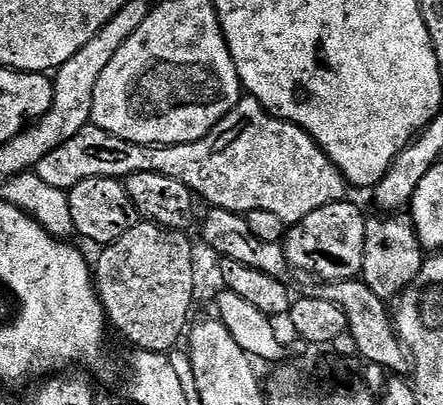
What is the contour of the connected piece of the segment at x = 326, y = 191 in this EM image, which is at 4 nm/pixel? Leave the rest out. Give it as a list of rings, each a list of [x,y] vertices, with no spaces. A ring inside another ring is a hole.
[[[240,96],[239,102],[201,139],[180,145],[142,145],[117,139],[96,125],[86,125],[69,143],[49,151],[33,172],[49,187],[72,189],[81,179],[118,177],[125,179],[141,171],[157,171],[185,183],[208,206],[249,214],[260,209],[277,215],[288,227],[321,207],[342,201],[349,186],[338,167],[323,154],[323,149],[292,121],[273,116],[257,99]]]

